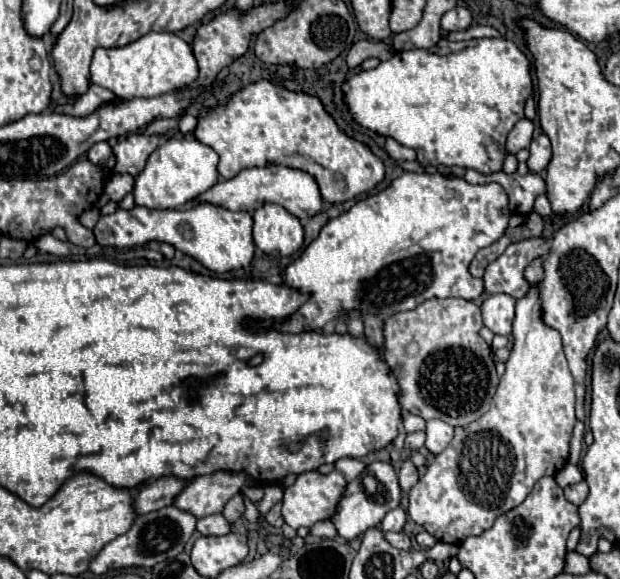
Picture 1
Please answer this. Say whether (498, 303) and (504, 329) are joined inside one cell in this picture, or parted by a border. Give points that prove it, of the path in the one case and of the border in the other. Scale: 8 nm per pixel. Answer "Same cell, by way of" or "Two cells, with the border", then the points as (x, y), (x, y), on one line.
Same cell, by way of (496, 315)

